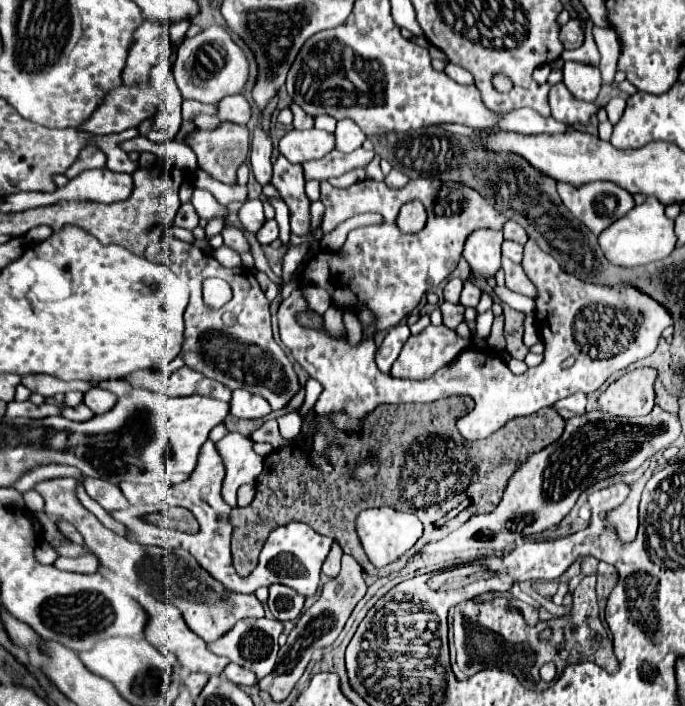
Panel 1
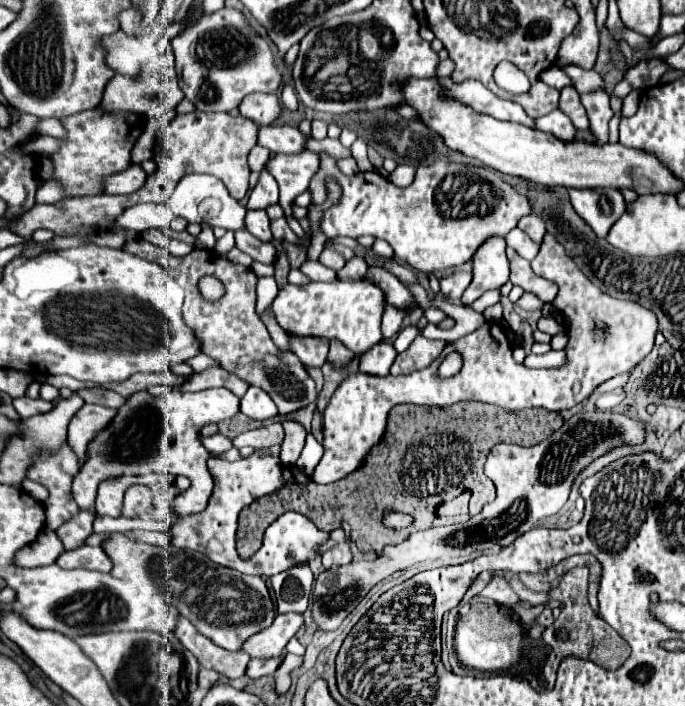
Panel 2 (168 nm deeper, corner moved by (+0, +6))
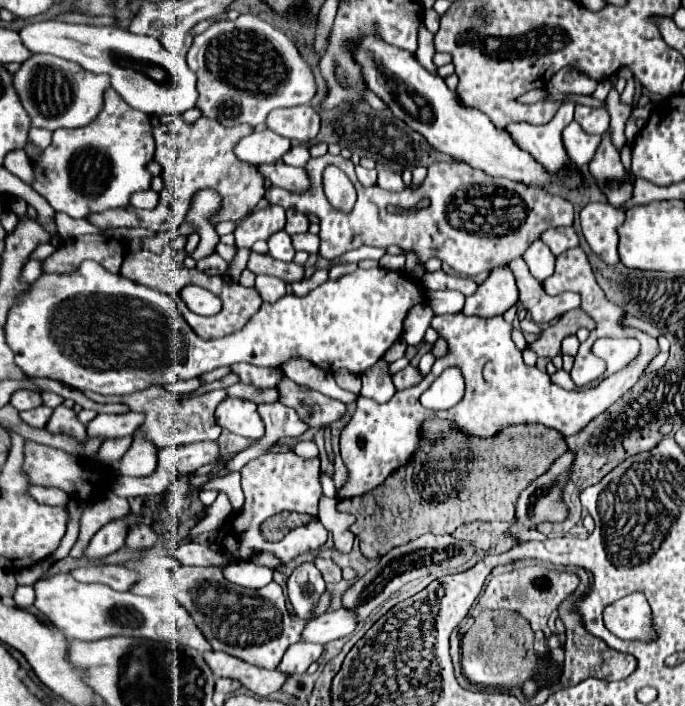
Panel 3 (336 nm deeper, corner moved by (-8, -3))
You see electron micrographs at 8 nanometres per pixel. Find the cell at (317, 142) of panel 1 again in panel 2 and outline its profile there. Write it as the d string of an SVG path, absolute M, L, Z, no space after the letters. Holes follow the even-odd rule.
M259 126L259 138L257 142L265 148L269 148L275 154L301 154L305 152L309 136L303 134L295 126Z

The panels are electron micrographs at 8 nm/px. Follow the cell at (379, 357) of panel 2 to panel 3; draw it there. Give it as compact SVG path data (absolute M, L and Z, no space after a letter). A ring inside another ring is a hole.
M381 359L379 363L375 363L375 367L371 367L361 375L363 379L361 397L369 397L377 403L387 403L395 395L395 387L393 387L391 375L387 373L387 367L389 365Z

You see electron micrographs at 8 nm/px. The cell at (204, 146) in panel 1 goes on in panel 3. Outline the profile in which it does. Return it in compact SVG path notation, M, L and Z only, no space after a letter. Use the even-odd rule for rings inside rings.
M177 117L169 125L153 127L155 161L163 167L163 187L165 187L159 193L159 205L153 211L135 209L131 205L123 209L109 209L109 211L91 215L89 221L101 229L143 227L153 233L173 231L185 221L187 207L191 207L191 195L195 195L195 191L201 191L201 189L213 189L213 191L219 191L219 195L223 195L223 211L211 217L213 225L221 221L245 219L265 195L265 185L263 185L265 181L259 175L259 171L249 163L241 163L233 155L235 143L249 133L253 133L251 125L243 123L239 127L223 127L221 123L205 117L197 119L195 123L185 123L181 117Z

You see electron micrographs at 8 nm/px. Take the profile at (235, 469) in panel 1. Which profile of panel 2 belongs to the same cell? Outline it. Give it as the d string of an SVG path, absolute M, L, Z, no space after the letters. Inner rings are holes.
M215 434L215 436L209 436L209 438L203 438L203 446L209 452L213 452L213 454L219 456L219 454L225 454L227 450L231 450L233 442L227 436L223 436L223 434Z

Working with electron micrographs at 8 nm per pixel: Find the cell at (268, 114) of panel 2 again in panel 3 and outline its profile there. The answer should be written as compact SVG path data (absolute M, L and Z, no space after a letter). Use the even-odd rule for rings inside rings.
M313 105L275 109L267 117L267 127L287 139L313 141L319 133L319 111Z

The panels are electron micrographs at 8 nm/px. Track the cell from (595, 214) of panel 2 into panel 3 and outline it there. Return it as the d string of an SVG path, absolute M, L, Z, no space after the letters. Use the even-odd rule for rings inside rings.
M589 203L581 211L583 235L593 249L607 265L617 265L617 227L625 221L625 213L609 203Z

